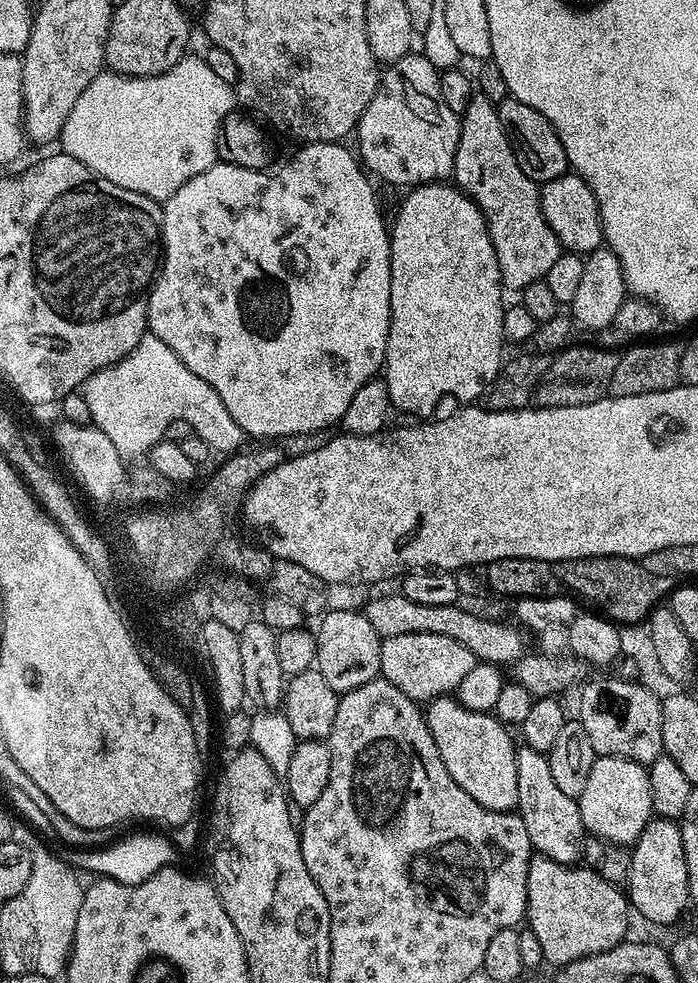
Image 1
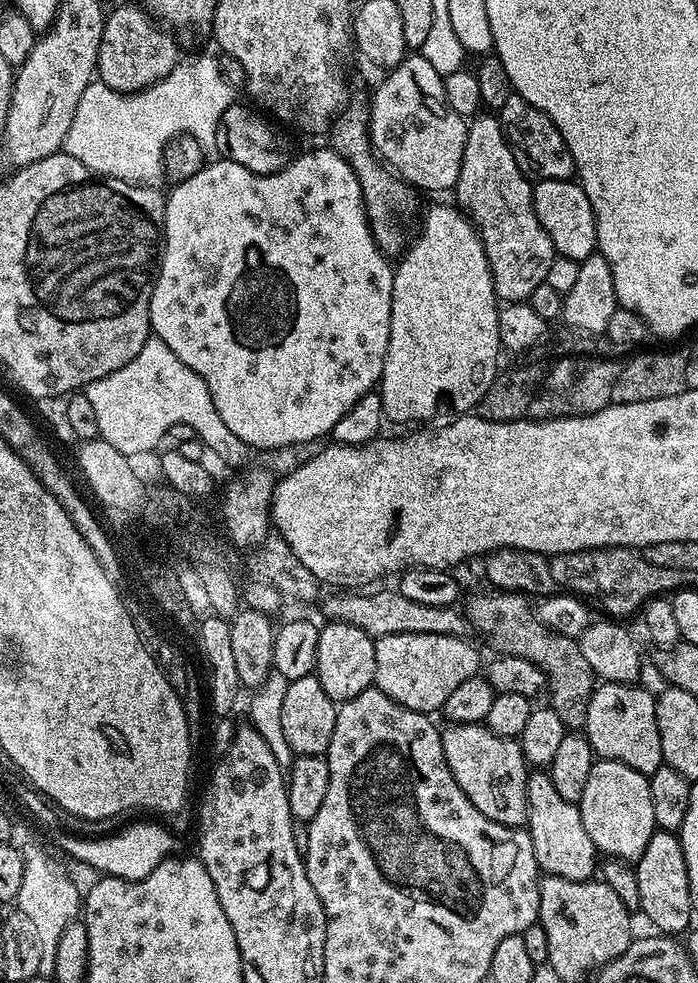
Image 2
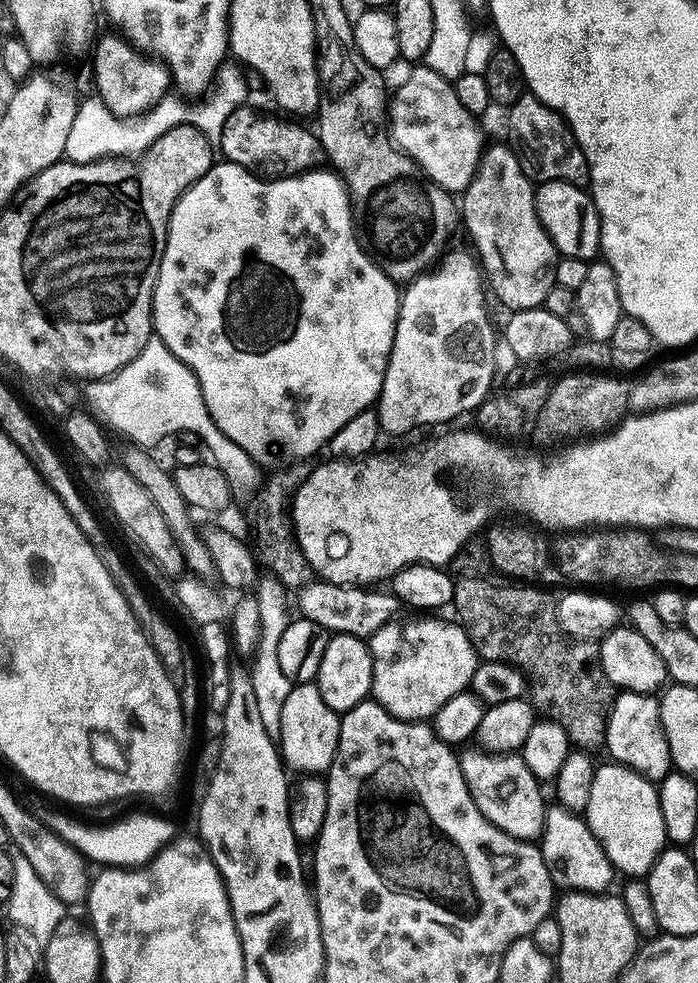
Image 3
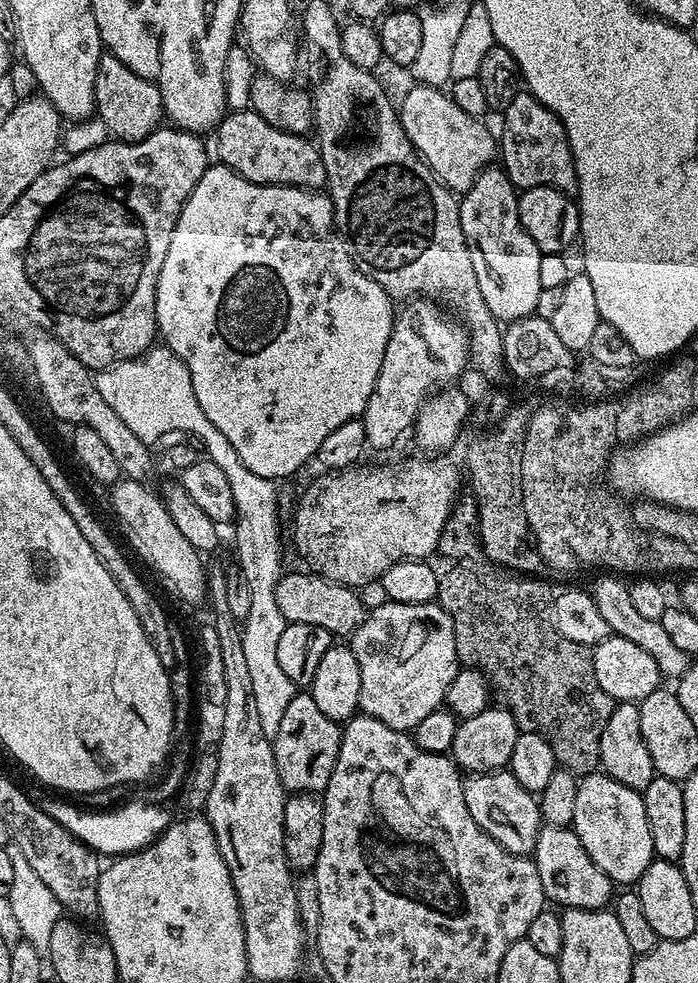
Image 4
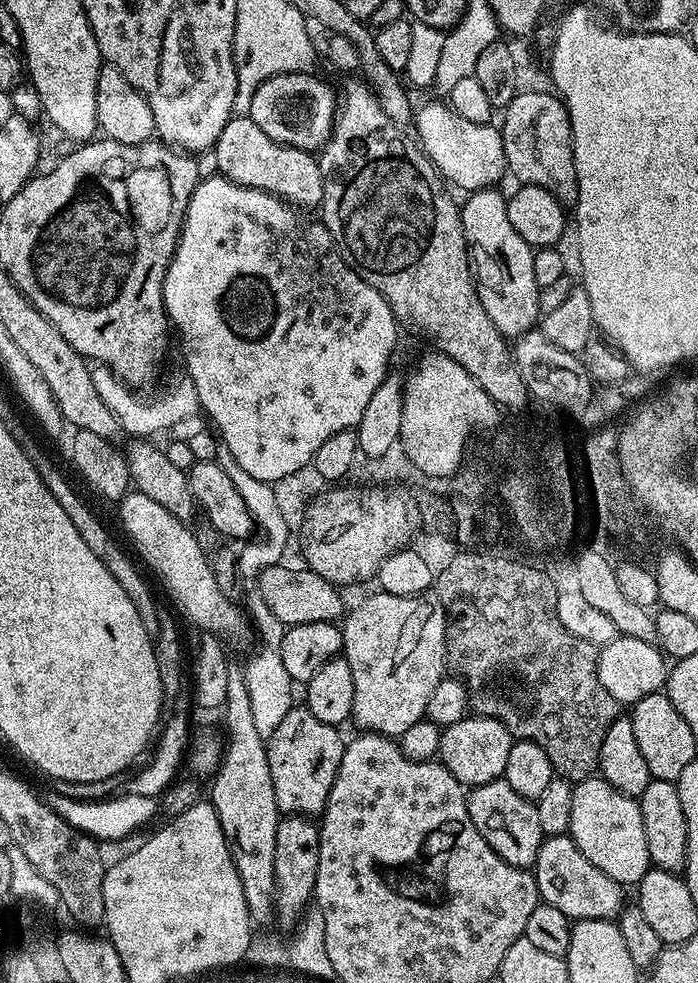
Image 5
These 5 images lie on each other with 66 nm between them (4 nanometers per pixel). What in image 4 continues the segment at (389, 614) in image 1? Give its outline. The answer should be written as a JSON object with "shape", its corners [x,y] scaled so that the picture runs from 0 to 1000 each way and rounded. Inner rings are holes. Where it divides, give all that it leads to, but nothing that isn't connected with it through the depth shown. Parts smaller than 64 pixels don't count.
{"shape":[[[408,581],[393,600],[393,608],[398,612],[398,621],[404,621],[407,632],[415,635],[461,637],[461,641],[476,644],[481,649],[503,648],[513,636],[521,634],[524,626],[524,617],[516,611],[517,603],[496,594],[481,594],[464,586],[434,581]]]}

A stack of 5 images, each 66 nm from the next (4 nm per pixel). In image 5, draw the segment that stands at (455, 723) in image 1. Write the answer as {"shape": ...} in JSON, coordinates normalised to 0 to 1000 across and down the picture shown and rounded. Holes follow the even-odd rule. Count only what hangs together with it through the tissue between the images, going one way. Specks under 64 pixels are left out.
{"shape":[[[719,791],[701,798],[681,799],[669,807],[669,812],[673,836],[679,836],[685,848],[696,852],[702,865],[708,865],[713,873],[731,877],[731,881],[761,884],[771,873],[774,860],[782,854],[777,840],[771,840],[766,817],[748,812],[748,808]]]}

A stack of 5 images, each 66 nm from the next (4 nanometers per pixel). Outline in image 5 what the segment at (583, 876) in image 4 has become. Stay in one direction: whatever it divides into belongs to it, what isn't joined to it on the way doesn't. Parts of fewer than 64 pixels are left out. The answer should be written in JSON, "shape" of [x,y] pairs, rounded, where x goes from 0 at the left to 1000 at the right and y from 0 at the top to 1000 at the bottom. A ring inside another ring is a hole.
{"shape":[[[818,849],[788,850],[781,854],[771,865],[765,880],[768,900],[778,919],[798,923],[817,937],[874,936],[881,937],[897,923],[894,916],[895,900],[880,897],[857,881],[845,877],[828,865]]]}

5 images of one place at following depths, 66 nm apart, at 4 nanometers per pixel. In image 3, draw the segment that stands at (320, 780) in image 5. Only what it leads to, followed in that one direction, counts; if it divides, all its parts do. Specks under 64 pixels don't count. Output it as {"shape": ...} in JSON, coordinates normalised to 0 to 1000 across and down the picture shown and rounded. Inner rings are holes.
{"shape":[[[451,694],[420,696],[415,706],[410,706],[410,715],[404,718],[404,739],[398,754],[401,771],[420,786],[468,786],[481,770],[487,729],[489,725],[473,722],[473,718],[461,714],[461,706]]]}

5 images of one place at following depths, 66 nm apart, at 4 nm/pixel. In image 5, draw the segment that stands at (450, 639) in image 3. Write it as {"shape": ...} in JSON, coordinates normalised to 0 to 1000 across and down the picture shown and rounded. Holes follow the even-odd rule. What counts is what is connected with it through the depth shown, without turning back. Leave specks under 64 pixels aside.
{"shape":[[[534,601],[534,606],[527,606],[510,620],[500,622],[490,631],[490,642],[493,644],[493,658],[490,660],[490,670],[501,678],[501,686],[507,689],[507,718],[504,719],[503,731],[510,732],[511,742],[527,747],[554,749],[557,751],[572,751],[593,734],[609,731],[613,723],[613,715],[622,706],[630,692],[638,691],[642,666],[639,665],[639,641],[642,640],[642,626],[636,623],[636,617],[630,607],[623,604],[609,604],[605,606],[572,606],[570,604],[553,604],[552,602]]]}

